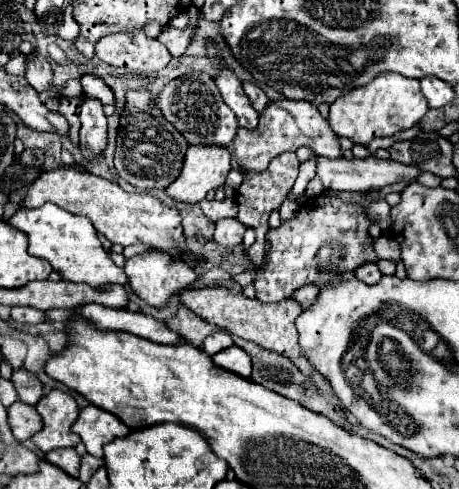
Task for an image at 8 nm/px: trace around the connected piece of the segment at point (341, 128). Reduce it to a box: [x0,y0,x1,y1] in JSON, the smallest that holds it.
[329,72,429,144]

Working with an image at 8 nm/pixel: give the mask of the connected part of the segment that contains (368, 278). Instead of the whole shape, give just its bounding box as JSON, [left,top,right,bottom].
[355,262,383,284]

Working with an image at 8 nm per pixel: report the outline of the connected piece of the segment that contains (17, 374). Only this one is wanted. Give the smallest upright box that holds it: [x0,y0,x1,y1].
[11,368,43,406]

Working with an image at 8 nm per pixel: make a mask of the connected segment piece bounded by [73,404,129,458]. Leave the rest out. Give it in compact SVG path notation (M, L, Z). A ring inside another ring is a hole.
M93 404L81 410L77 422L73 424L73 432L81 436L87 452L91 456L103 458L103 444L111 442L117 436L129 434L129 428L115 416Z

